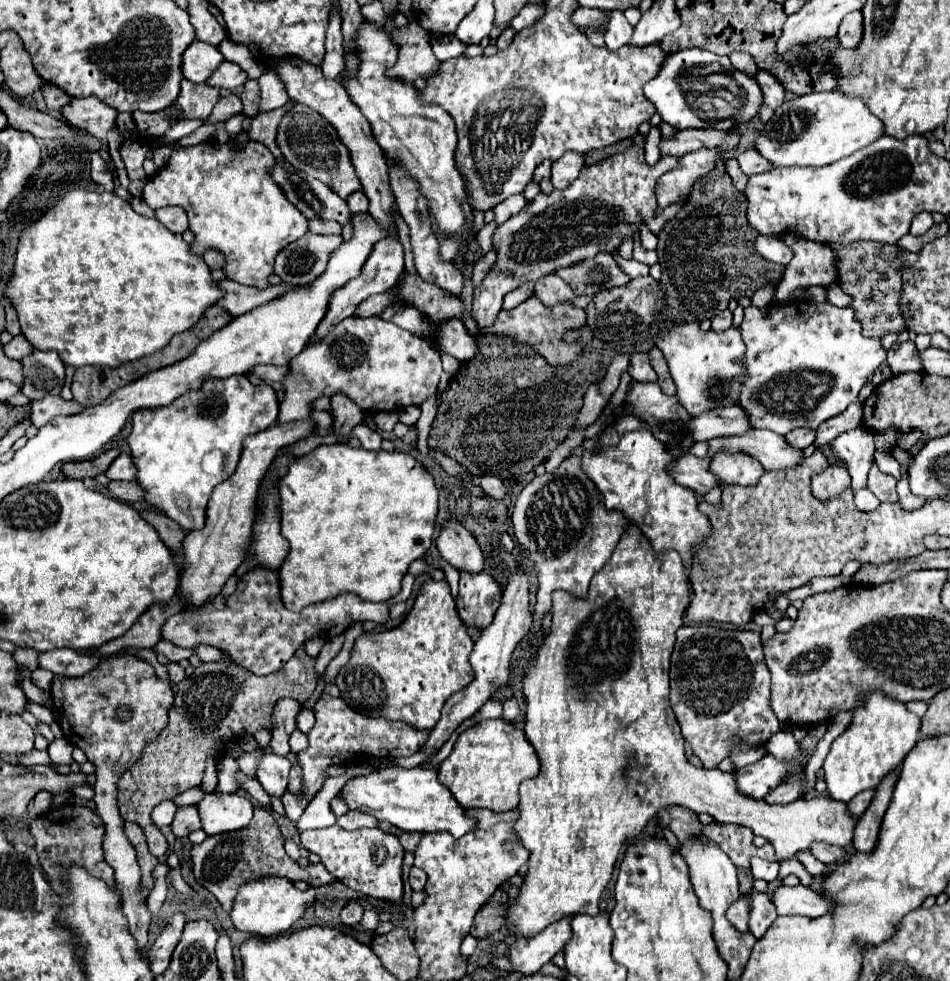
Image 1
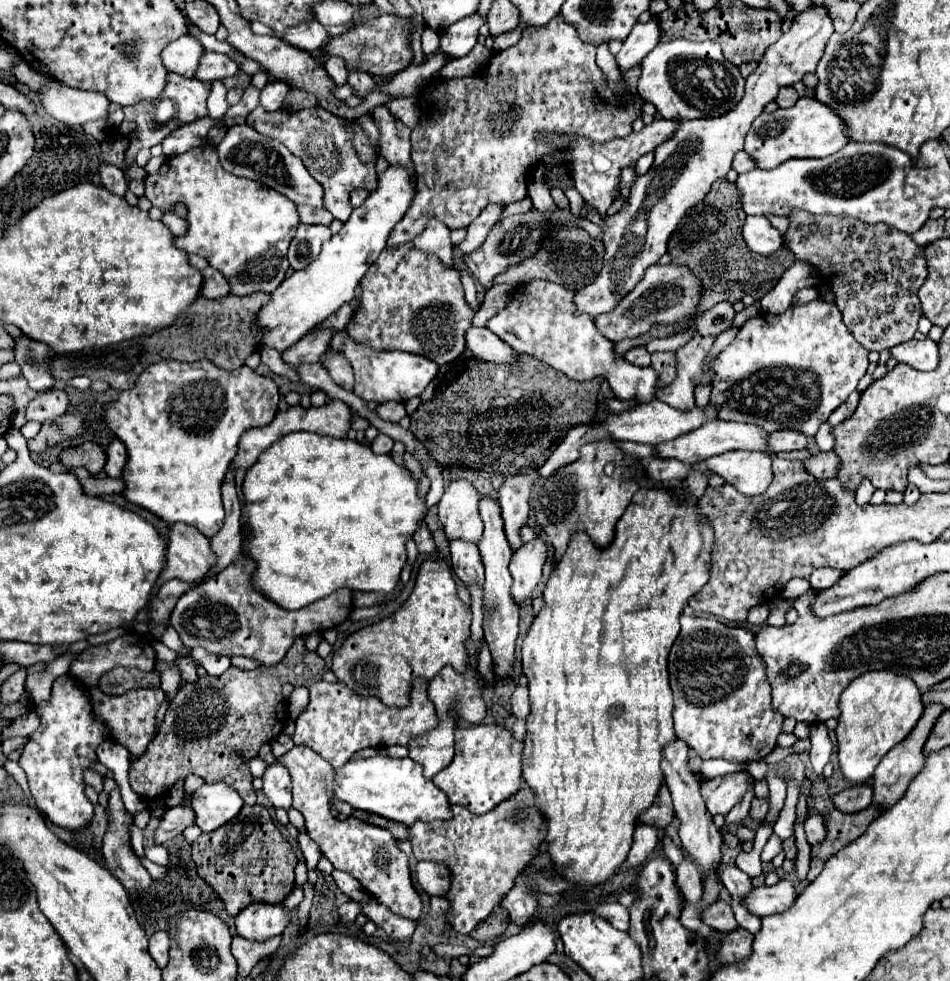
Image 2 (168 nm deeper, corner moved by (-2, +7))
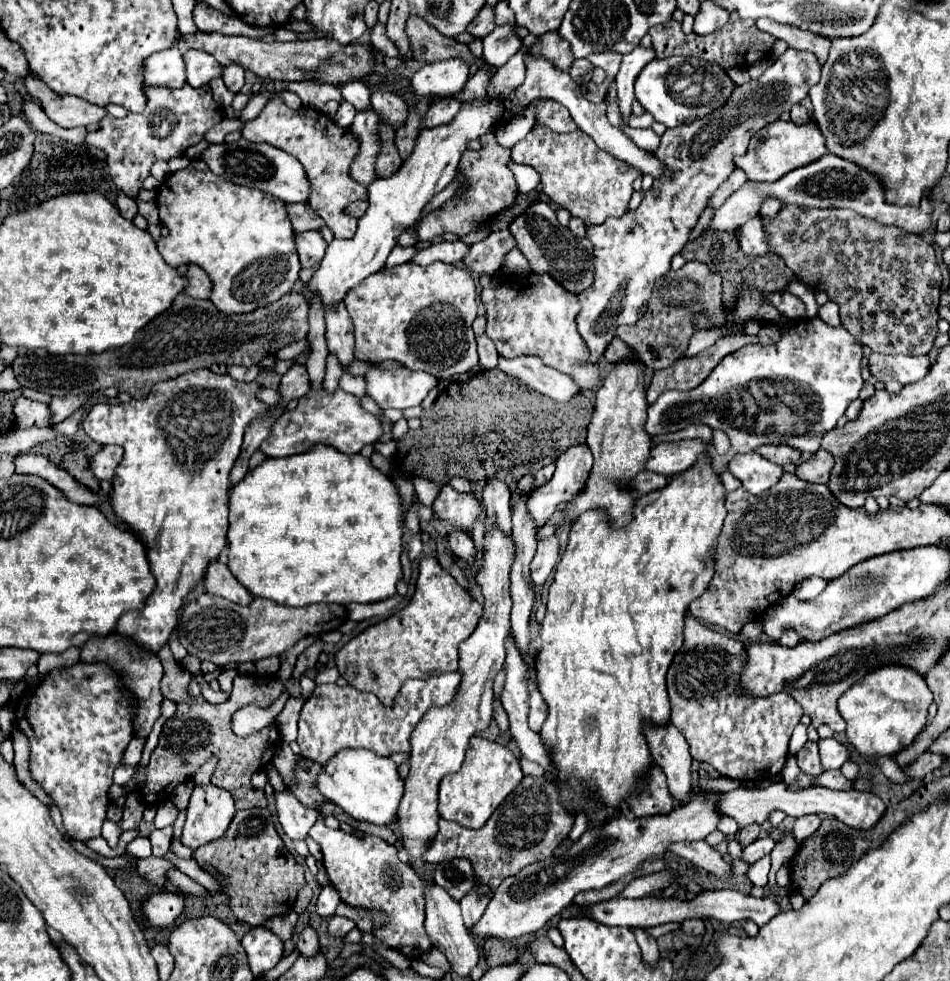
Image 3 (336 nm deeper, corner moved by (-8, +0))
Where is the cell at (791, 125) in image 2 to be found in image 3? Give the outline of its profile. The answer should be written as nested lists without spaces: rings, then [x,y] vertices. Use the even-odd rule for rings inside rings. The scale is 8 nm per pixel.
[[[777,119],[751,137],[747,153],[743,157],[735,157],[735,165],[743,169],[751,181],[777,181],[785,173],[821,159],[825,153],[829,153],[829,149],[825,147],[825,137],[821,135],[815,119],[809,119],[809,123],[803,125]]]

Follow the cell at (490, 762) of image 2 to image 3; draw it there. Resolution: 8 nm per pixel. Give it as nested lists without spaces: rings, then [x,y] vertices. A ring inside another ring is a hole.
[[[473,737],[463,761],[461,771],[443,777],[439,785],[439,815],[443,819],[457,821],[463,827],[479,829],[491,817],[491,813],[503,803],[503,799],[521,783],[523,771],[519,757],[497,741]]]

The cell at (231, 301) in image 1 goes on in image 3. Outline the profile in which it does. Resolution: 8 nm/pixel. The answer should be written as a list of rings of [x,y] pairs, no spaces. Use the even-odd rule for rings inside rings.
[[[191,265],[189,271],[185,273],[185,277],[189,279],[189,285],[185,287],[185,293],[195,297],[195,299],[209,299],[211,289],[213,289],[213,281],[205,275],[205,271],[197,265]]]

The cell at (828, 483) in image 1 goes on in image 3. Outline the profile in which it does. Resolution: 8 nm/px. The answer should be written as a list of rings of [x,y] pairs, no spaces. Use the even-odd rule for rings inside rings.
[[[819,449],[811,459],[797,465],[795,475],[799,475],[809,483],[827,483],[831,469],[833,469],[833,455],[829,455],[829,451],[825,449]]]

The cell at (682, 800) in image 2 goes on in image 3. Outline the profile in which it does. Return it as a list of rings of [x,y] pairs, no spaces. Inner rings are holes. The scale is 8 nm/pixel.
[[[649,725],[645,727],[645,737],[655,765],[659,765],[667,775],[667,785],[673,799],[681,805],[689,803],[693,793],[693,783],[691,783],[693,759],[681,731],[677,731],[677,727],[673,725],[665,727]]]

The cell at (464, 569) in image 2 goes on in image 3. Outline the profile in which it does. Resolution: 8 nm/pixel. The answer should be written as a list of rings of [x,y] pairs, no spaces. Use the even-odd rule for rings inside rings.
[[[455,529],[449,533],[449,547],[453,551],[455,557],[459,557],[461,561],[465,561],[467,565],[473,565],[475,563],[475,545],[471,541],[471,537],[461,531],[461,529]]]

